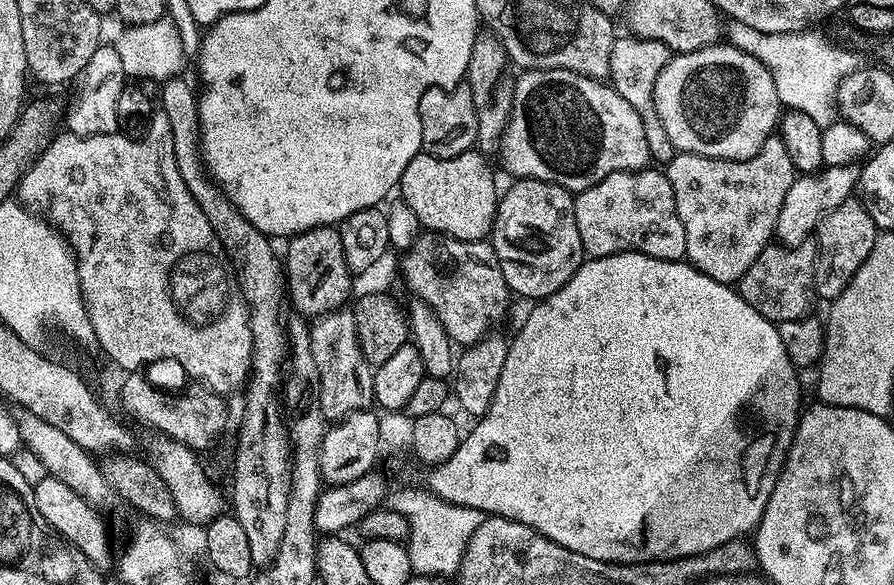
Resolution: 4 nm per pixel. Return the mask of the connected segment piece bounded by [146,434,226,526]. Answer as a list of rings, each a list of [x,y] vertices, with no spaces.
[[[152,434],[148,440],[148,463],[162,474],[162,482],[170,489],[170,498],[174,498],[177,517],[182,521],[189,520],[192,524],[207,526],[216,516],[221,515],[226,508],[226,496],[216,489],[214,481],[208,477],[206,469],[200,465],[200,460],[193,449],[187,448],[182,442],[178,442],[169,436]]]

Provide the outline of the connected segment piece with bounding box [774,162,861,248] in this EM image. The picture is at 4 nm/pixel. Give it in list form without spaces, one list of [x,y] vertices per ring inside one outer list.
[[[853,162],[833,168],[824,166],[814,173],[797,175],[782,202],[782,210],[778,214],[774,233],[775,239],[787,248],[793,248],[808,240],[831,212],[838,210],[842,202],[853,199],[860,169],[861,165]]]

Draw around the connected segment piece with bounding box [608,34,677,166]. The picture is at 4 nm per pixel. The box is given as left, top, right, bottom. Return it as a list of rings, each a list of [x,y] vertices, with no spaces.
[[[631,34],[623,35],[617,35],[613,39],[610,50],[608,76],[612,89],[622,94],[622,98],[626,98],[634,110],[638,110],[642,118],[642,130],[646,130],[646,146],[650,146],[652,160],[657,165],[667,166],[675,158],[677,150],[674,142],[670,142],[670,134],[666,134],[666,126],[662,126],[662,118],[658,118],[658,110],[654,106],[654,82],[661,70],[668,65],[668,47],[660,40],[642,40]]]

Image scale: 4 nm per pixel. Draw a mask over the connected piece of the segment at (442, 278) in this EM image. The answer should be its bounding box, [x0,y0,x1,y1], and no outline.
[400,230,510,345]

